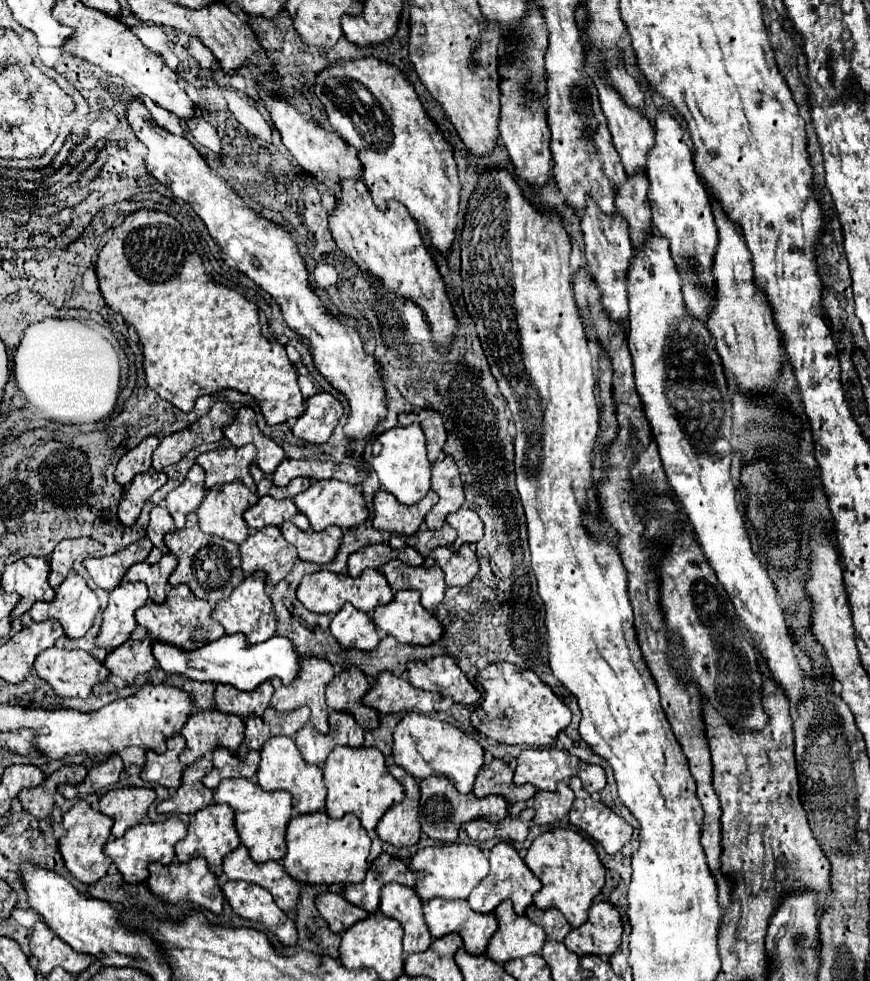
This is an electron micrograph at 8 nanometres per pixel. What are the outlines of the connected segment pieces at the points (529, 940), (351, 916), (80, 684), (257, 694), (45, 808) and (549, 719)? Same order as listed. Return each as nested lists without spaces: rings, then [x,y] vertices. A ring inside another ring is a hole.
[[[504,901],[496,907],[494,915],[500,921],[500,929],[488,943],[486,955],[496,963],[506,963],[516,957],[540,953],[546,933],[542,927],[532,923],[526,915],[518,915],[512,901]]]
[[[330,891],[320,893],[316,897],[316,907],[334,933],[344,933],[356,921],[362,921],[368,917],[368,913],[364,913],[364,909],[358,909],[356,905],[348,903],[342,895],[330,893]]]
[[[52,647],[44,653],[40,653],[40,657],[36,657],[36,661],[34,661],[34,671],[60,697],[86,699],[92,693],[92,687],[96,683],[104,683],[108,679],[108,669],[104,669],[104,663],[96,661],[90,653],[86,653],[86,651],[66,651],[66,649],[58,649],[58,647]]]
[[[270,681],[260,685],[254,693],[240,693],[238,689],[232,689],[232,685],[218,685],[216,687],[216,709],[222,713],[238,715],[238,717],[248,717],[248,715],[260,717],[270,705],[272,695],[274,695],[274,689]]]
[[[38,785],[32,789],[22,789],[18,799],[20,799],[22,807],[38,819],[48,817],[54,807],[54,795],[44,785]]]
[[[492,663],[476,675],[476,683],[482,685],[482,715],[474,713],[472,725],[498,743],[550,747],[556,735],[570,723],[566,703],[532,671],[516,669],[512,663]]]

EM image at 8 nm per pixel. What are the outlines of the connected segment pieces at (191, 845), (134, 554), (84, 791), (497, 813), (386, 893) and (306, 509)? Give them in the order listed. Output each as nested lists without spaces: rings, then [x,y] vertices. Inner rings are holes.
[[[214,803],[214,805],[200,809],[194,815],[194,819],[188,823],[188,835],[184,839],[180,839],[174,849],[176,849],[176,859],[182,863],[190,861],[192,857],[204,857],[208,861],[208,867],[212,869],[212,873],[216,873],[220,877],[224,855],[234,851],[238,845],[240,845],[240,837],[234,827],[234,811],[228,805]]]
[[[142,537],[142,539],[134,541],[132,545],[128,545],[126,549],[122,549],[114,555],[86,559],[84,567],[88,569],[88,573],[94,579],[96,587],[112,591],[120,585],[120,581],[126,575],[128,567],[132,567],[134,563],[144,561],[148,557],[150,549],[152,549],[152,543],[146,537]]]
[[[112,755],[108,761],[92,767],[88,771],[88,775],[86,775],[86,781],[76,785],[76,791],[80,795],[88,795],[88,793],[100,791],[104,787],[112,787],[112,785],[116,785],[120,781],[122,771],[124,771],[124,765],[122,765],[120,755]]]
[[[428,777],[420,783],[422,797],[420,797],[420,821],[422,821],[422,831],[436,839],[438,843],[454,843],[458,839],[458,831],[462,823],[472,821],[472,819],[486,819],[492,823],[502,821],[508,815],[508,803],[504,797],[488,795],[484,799],[478,799],[474,793],[462,795],[456,791],[456,787],[446,779],[446,777]]]
[[[384,885],[380,899],[380,913],[400,921],[404,929],[404,953],[422,953],[430,947],[432,935],[426,927],[420,897],[412,887]]]
[[[314,481],[306,491],[296,495],[292,501],[310,519],[310,525],[314,531],[322,531],[328,525],[350,529],[368,519],[368,507],[362,497],[362,491],[356,485],[348,485],[340,481]]]

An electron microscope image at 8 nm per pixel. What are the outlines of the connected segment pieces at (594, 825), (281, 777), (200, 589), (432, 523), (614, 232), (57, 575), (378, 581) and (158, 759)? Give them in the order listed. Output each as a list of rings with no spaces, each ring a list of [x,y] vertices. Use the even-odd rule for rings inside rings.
[[[578,777],[570,779],[570,787],[576,793],[570,823],[576,825],[580,831],[588,833],[594,841],[598,841],[606,853],[618,853],[632,837],[632,827],[610,811],[604,803],[594,801],[584,789]]]
[[[270,737],[262,751],[262,761],[258,767],[258,783],[266,791],[290,791],[294,797],[294,809],[298,813],[316,813],[324,809],[326,801],[326,785],[324,785],[324,775],[318,765],[310,765],[302,759],[298,747],[294,745],[294,739],[290,737]]]
[[[188,513],[184,529],[168,533],[164,537],[164,543],[170,549],[170,553],[178,559],[178,567],[170,575],[168,583],[172,587],[182,585],[182,583],[188,585],[196,597],[208,601],[210,605],[218,603],[220,599],[230,597],[230,593],[236,589],[236,585],[240,585],[240,581],[244,579],[244,571],[240,567],[238,545],[232,541],[226,541],[222,537],[202,533],[198,527],[196,513]]]
[[[452,457],[432,465],[432,491],[438,493],[440,501],[426,517],[428,529],[440,529],[446,521],[446,515],[456,513],[464,503],[464,485],[460,471]]]
[[[586,195],[586,211],[582,217],[582,231],[584,231],[584,249],[588,259],[588,269],[598,287],[602,289],[602,303],[610,319],[614,321],[626,321],[628,319],[628,293],[626,293],[626,271],[630,265],[630,257],[634,253],[630,235],[628,235],[628,223],[622,215],[606,215],[602,209],[594,203],[590,195]]]
[[[88,537],[64,539],[56,545],[56,549],[52,553],[52,559],[50,559],[52,571],[49,574],[49,584],[52,589],[56,589],[68,577],[68,573],[72,573],[72,563],[76,561],[78,555],[88,551],[88,545],[91,545],[93,556],[103,549],[101,543]]]
[[[364,569],[364,573],[360,573],[360,577],[356,579],[332,571],[318,571],[304,577],[298,587],[300,603],[314,613],[338,613],[344,607],[344,603],[352,603],[360,611],[372,611],[378,605],[388,605],[392,597],[394,593],[392,589],[388,589],[388,581],[384,581],[384,575],[378,569]]]
[[[182,735],[170,737],[166,741],[168,749],[162,755],[156,755],[152,751],[146,753],[146,765],[142,769],[142,779],[150,783],[160,783],[166,789],[178,789],[180,777],[184,771],[184,765],[178,761],[178,755],[182,753],[186,741]]]

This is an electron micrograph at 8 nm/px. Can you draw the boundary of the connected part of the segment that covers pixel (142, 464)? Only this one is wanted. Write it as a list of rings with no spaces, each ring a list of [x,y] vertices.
[[[150,435],[146,437],[138,447],[130,449],[118,463],[116,467],[116,481],[124,487],[132,481],[134,475],[138,473],[144,473],[150,469],[150,459],[152,459],[152,453],[154,449],[158,447],[158,437],[156,435]]]

